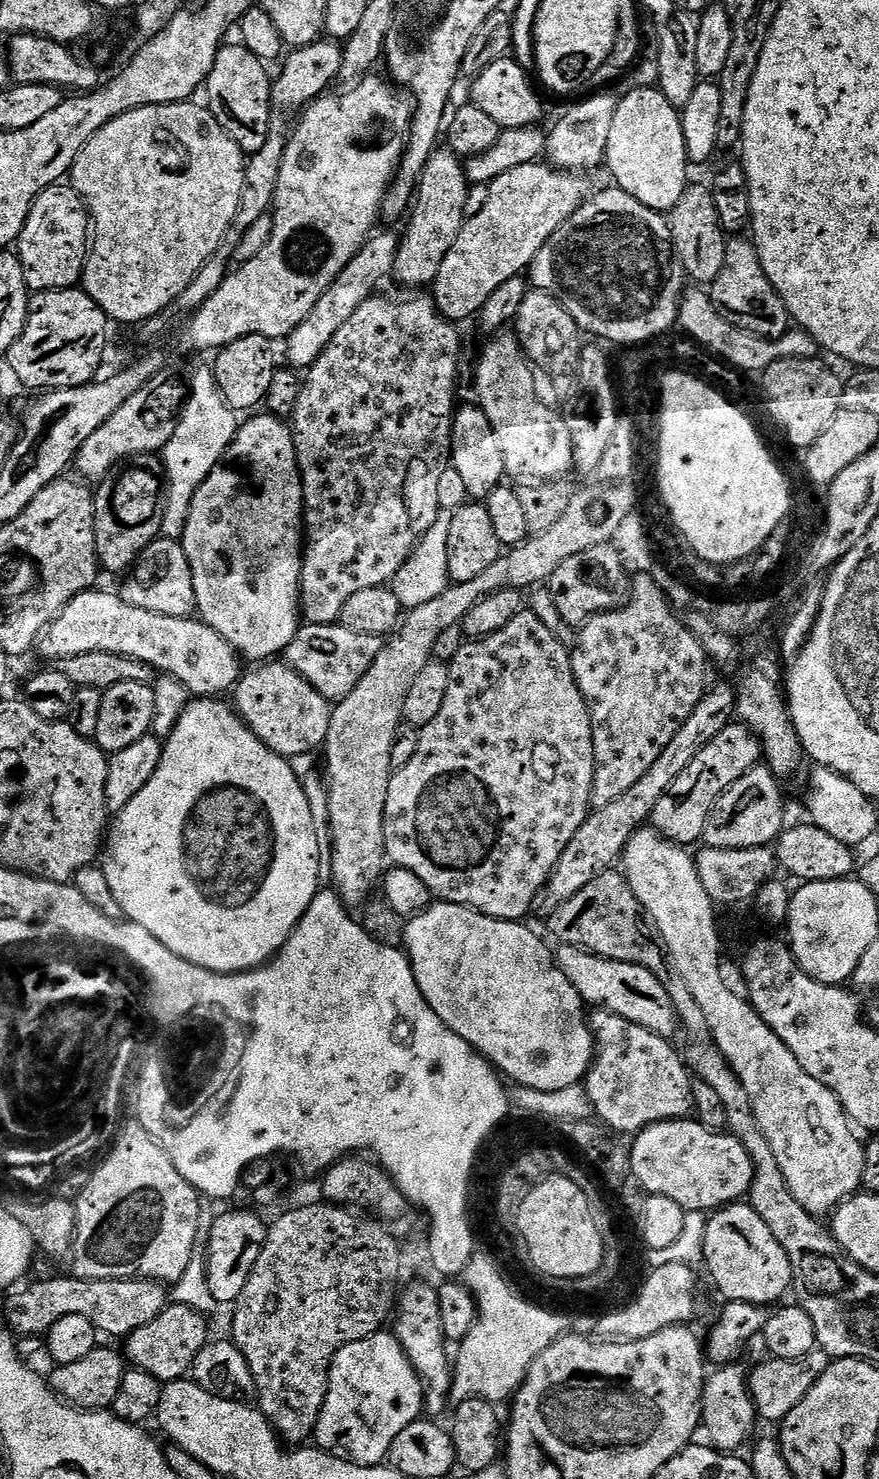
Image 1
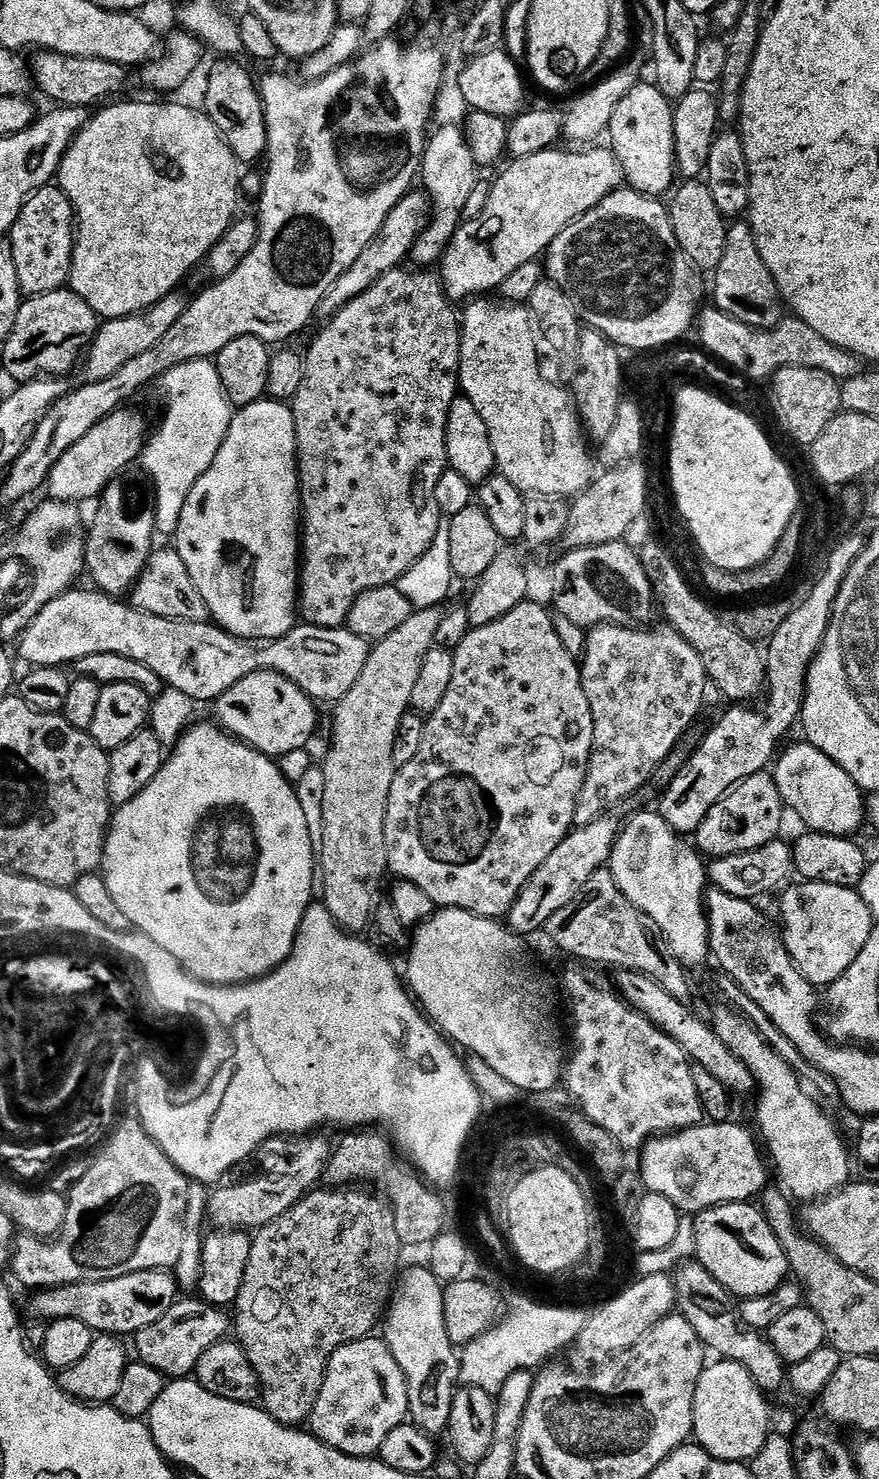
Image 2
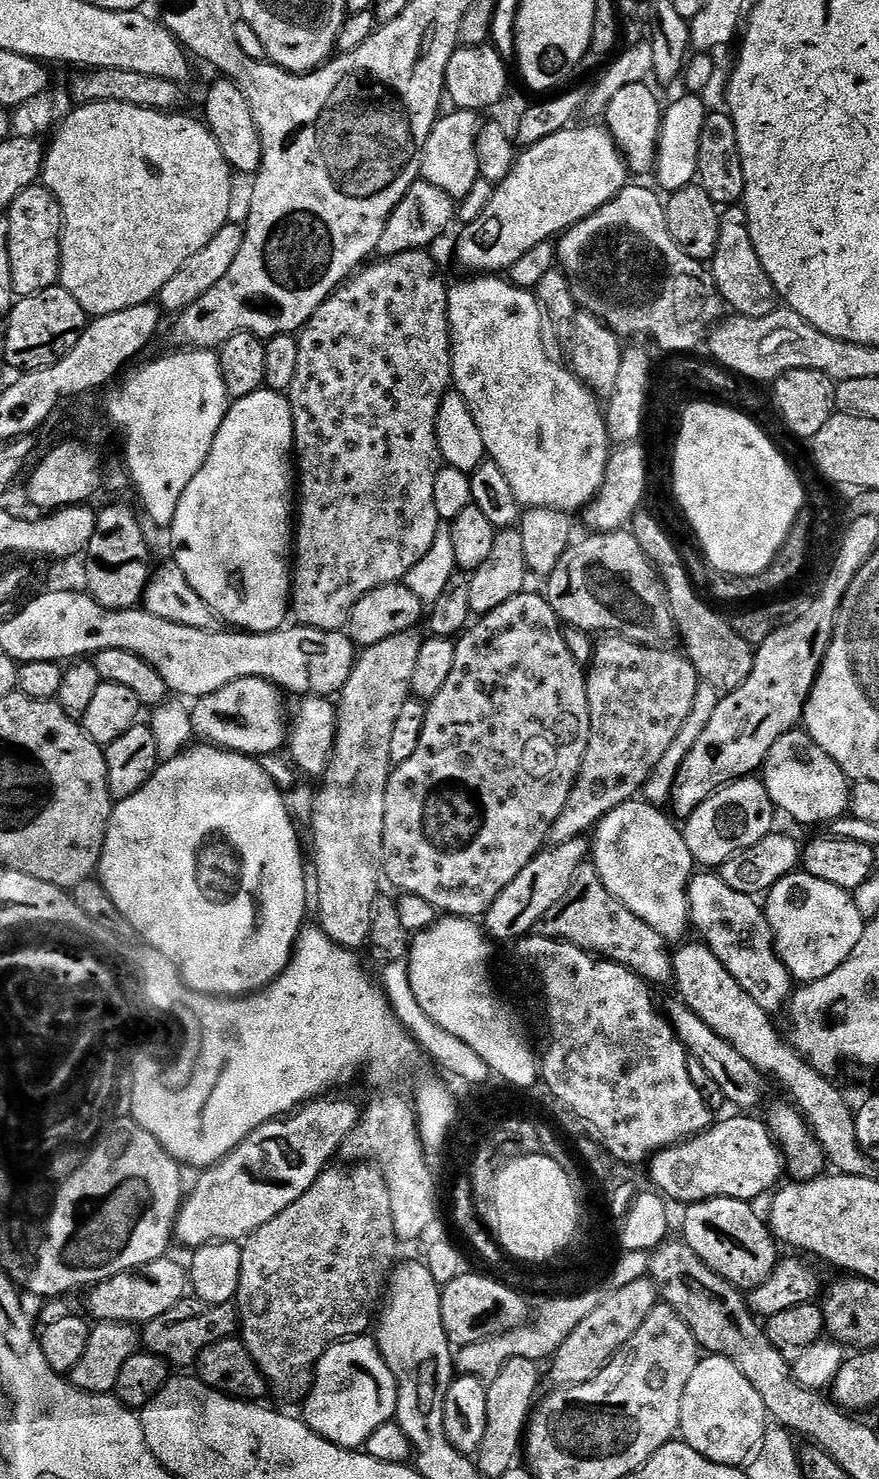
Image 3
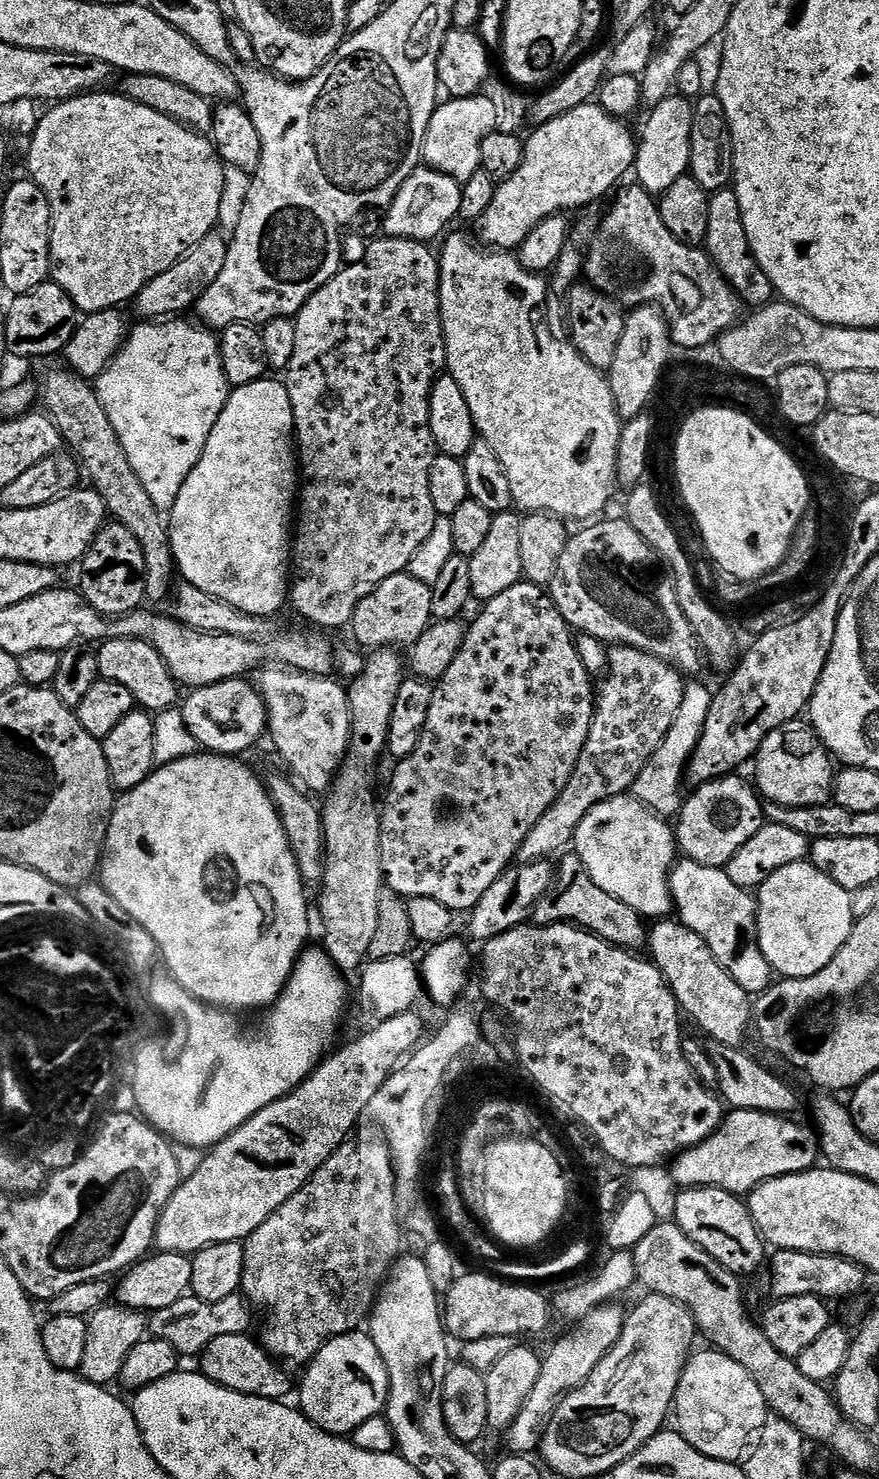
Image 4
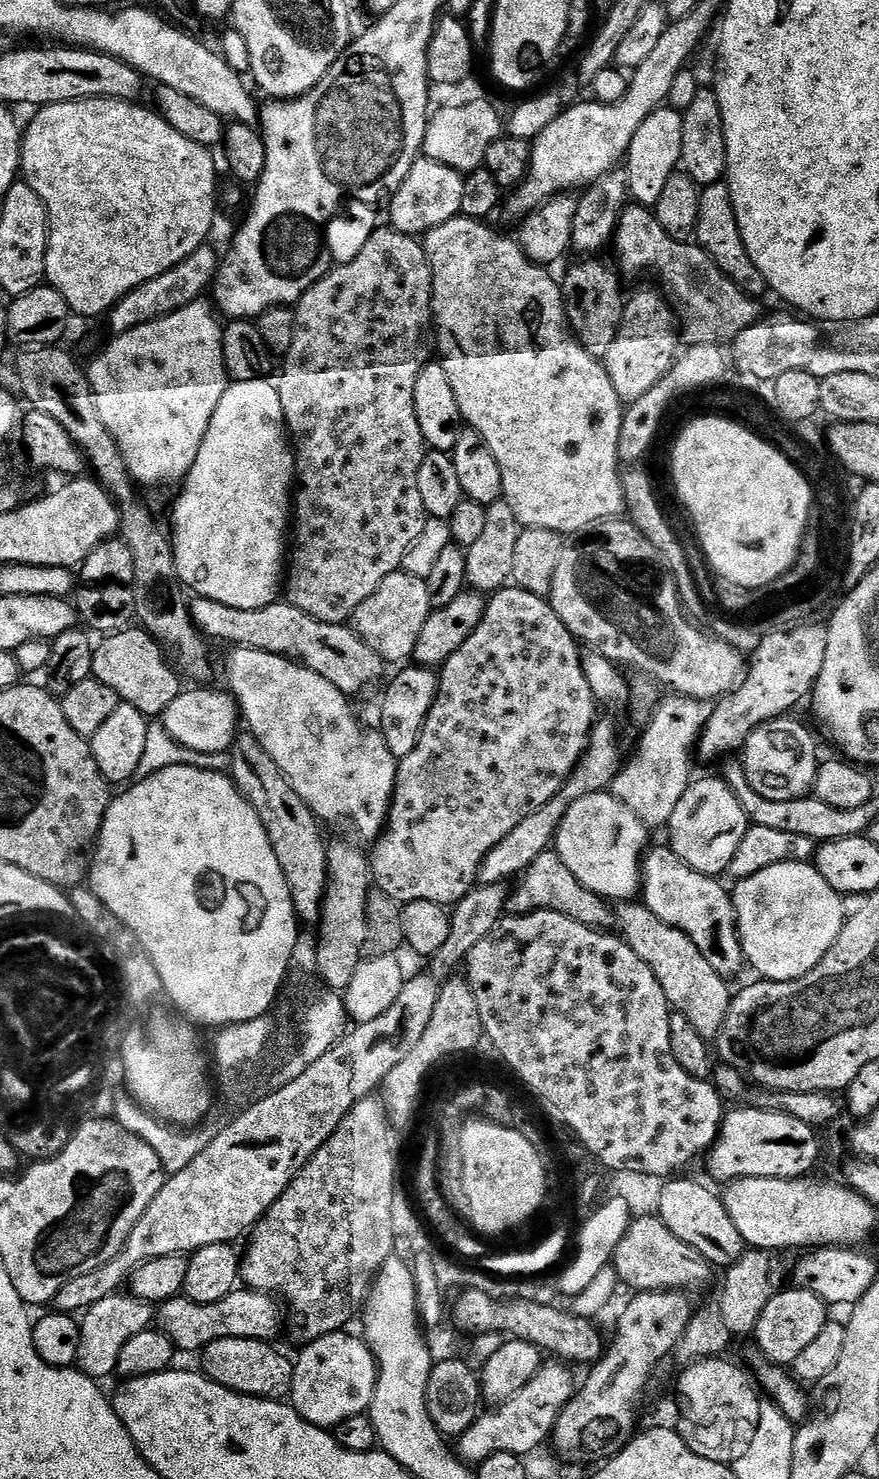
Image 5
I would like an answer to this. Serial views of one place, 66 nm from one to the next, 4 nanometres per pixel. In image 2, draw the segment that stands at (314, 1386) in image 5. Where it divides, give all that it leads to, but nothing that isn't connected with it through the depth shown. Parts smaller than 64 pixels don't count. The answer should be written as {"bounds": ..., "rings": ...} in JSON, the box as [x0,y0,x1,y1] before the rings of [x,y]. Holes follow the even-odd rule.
{"bounds":[310,1335,409,1458],"rings":[[[375,1335],[365,1336],[363,1340],[352,1340],[348,1344],[343,1344],[342,1347],[332,1355],[326,1370],[326,1378],[322,1382],[322,1394],[318,1394],[318,1402],[314,1402],[314,1410],[312,1411],[312,1419],[310,1421],[310,1431],[312,1435],[318,1437],[319,1440],[326,1446],[330,1446],[339,1452],[345,1452],[347,1456],[362,1456],[372,1458],[379,1453],[382,1442],[386,1442],[386,1437],[390,1434],[390,1430],[394,1430],[394,1426],[405,1423],[409,1419],[408,1411],[408,1383],[404,1377],[402,1366],[398,1364],[394,1358],[394,1354],[388,1349],[387,1344],[383,1339],[377,1338]]]}

